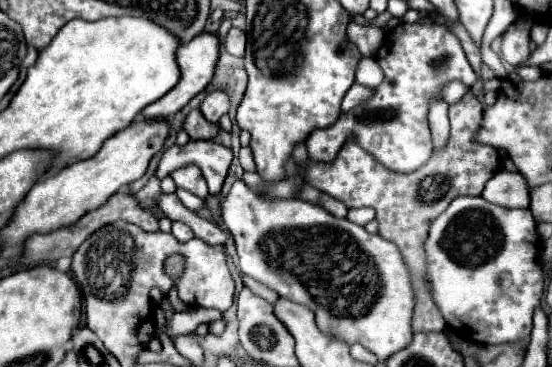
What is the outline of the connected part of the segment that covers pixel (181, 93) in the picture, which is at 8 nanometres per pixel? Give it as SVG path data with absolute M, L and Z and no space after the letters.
M202 32L196 38L192 38L190 42L180 44L178 50L176 50L176 62L180 66L180 80L178 80L178 84L168 94L164 94L160 100L156 100L154 104L146 106L142 110L142 118L146 118L146 120L152 120L152 118L170 118L178 110L182 110L198 92L202 92L206 88L206 84L210 82L210 78L214 74L216 60L218 60L218 38L214 34Z

